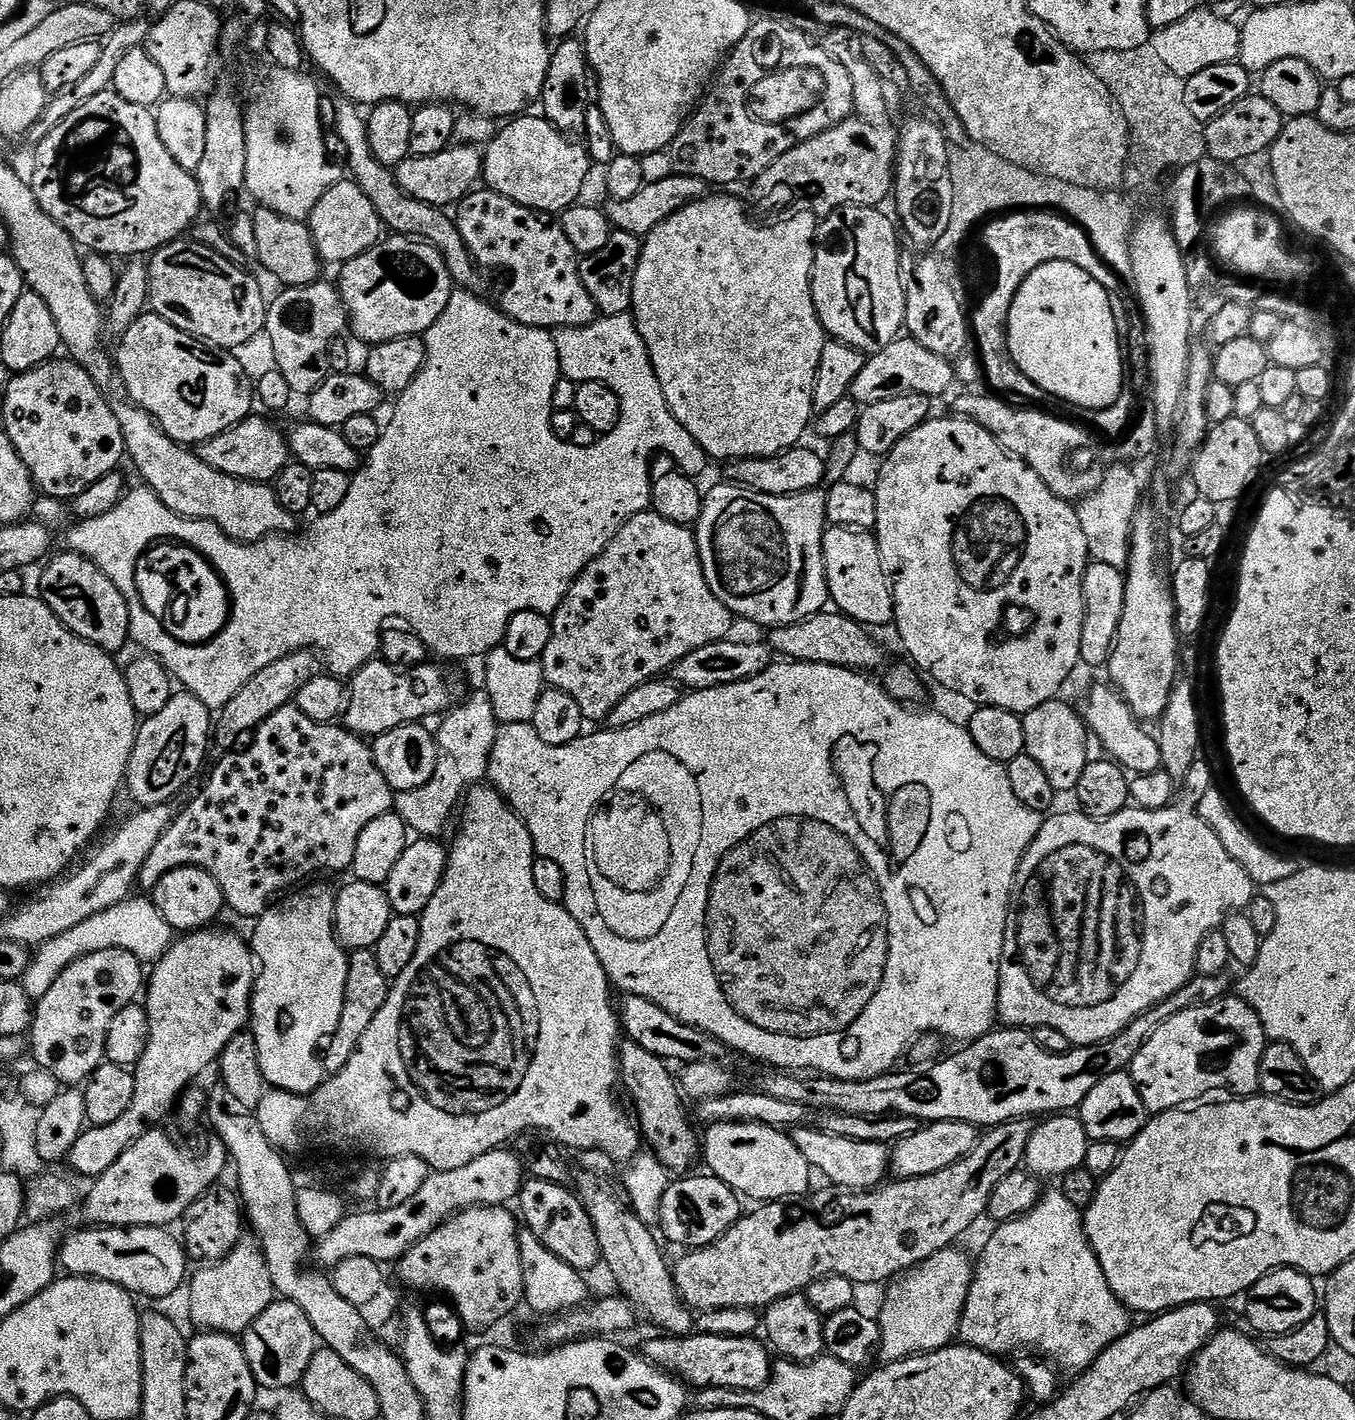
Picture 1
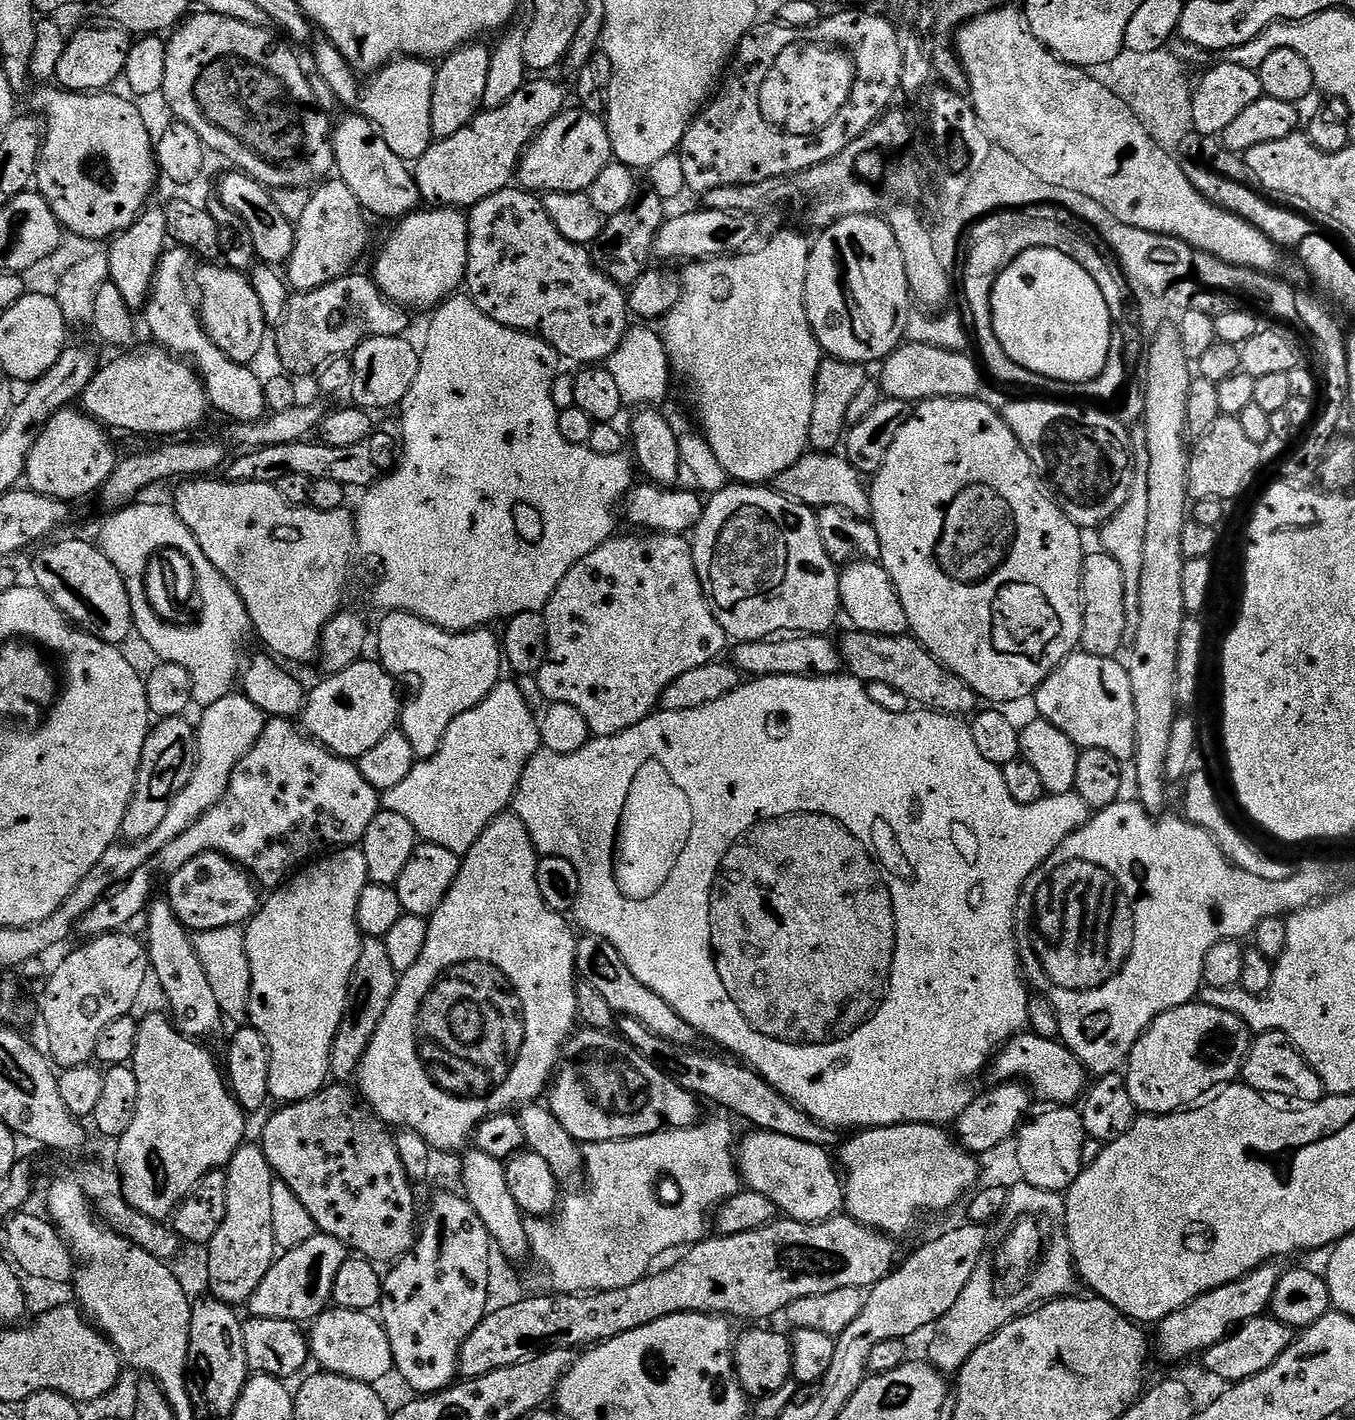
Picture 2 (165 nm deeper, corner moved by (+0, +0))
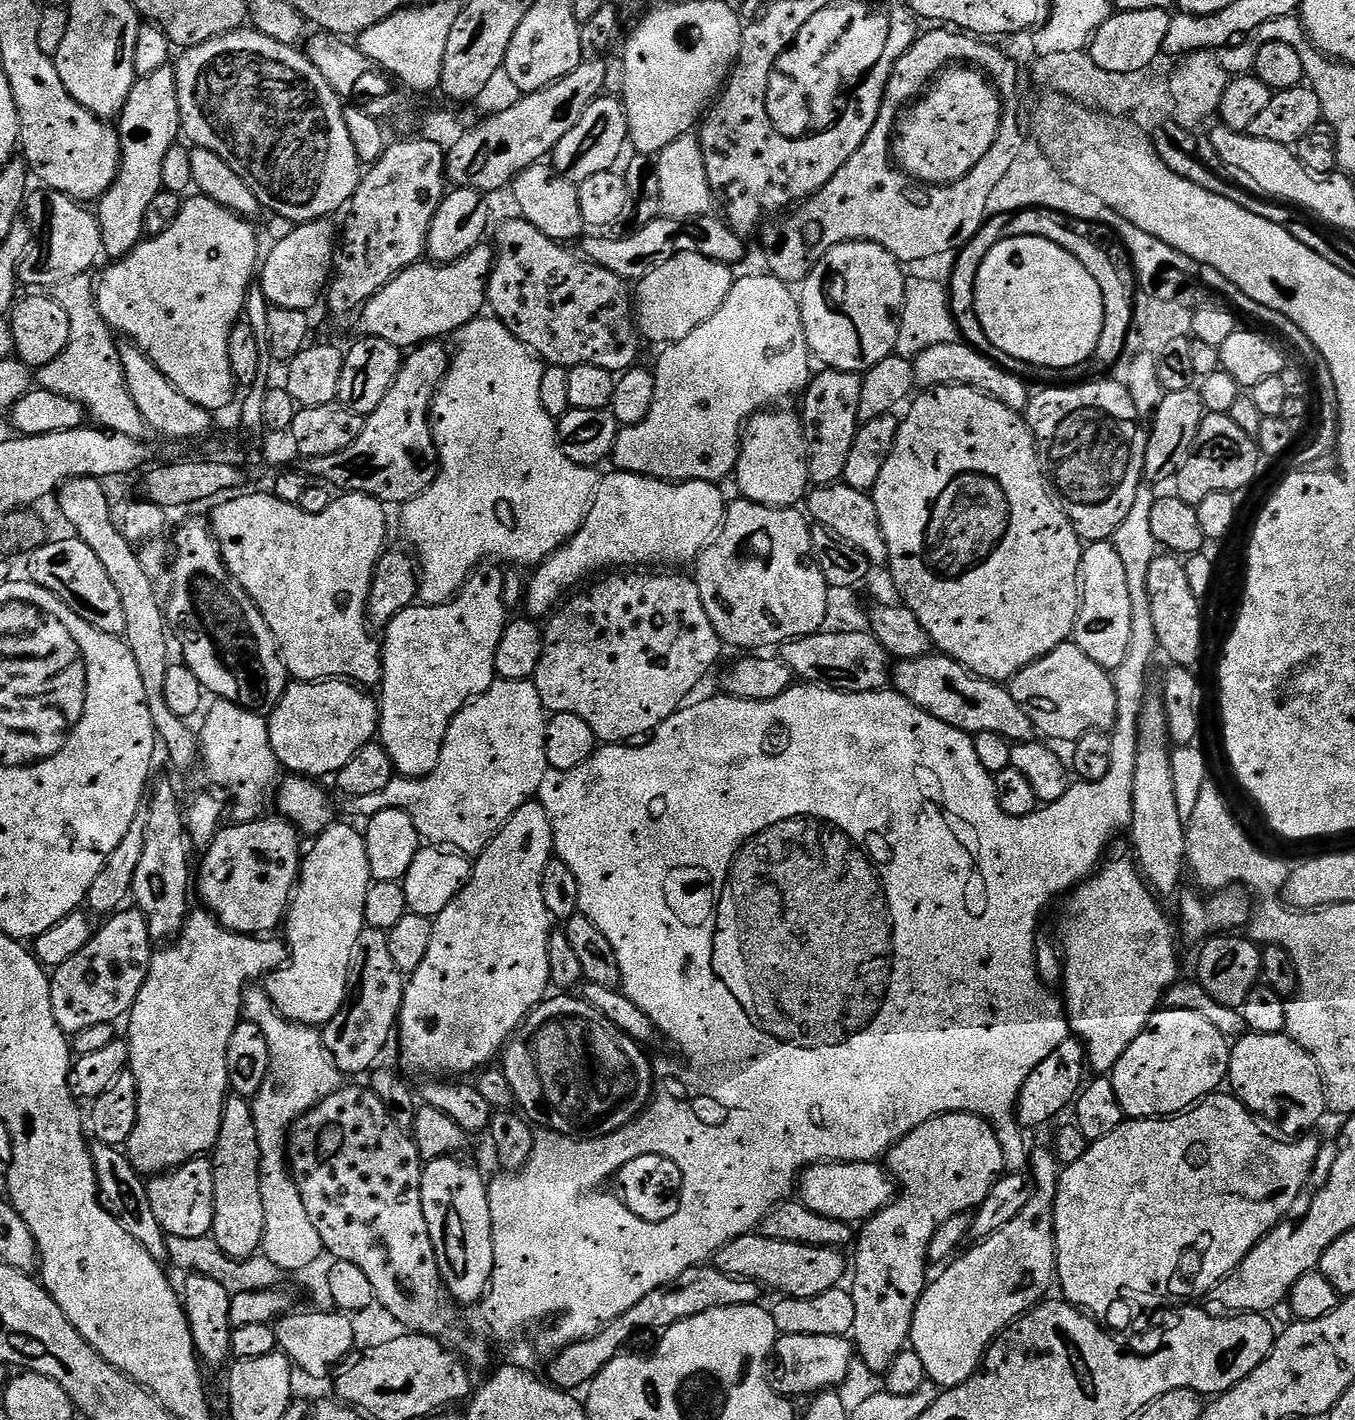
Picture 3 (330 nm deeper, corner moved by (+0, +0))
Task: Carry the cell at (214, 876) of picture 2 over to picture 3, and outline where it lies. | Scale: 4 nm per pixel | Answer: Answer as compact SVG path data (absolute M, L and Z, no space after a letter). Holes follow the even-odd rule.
M261 818L248 824L233 822L232 825L221 827L212 843L203 849L200 860L200 872L195 873L194 888L200 891L200 900L205 909L212 913L213 918L223 928L231 932L245 934L272 934L283 925L288 906L292 902L292 893L296 890L296 882L300 878L302 848L300 852L301 833L295 824L283 818L268 820Z

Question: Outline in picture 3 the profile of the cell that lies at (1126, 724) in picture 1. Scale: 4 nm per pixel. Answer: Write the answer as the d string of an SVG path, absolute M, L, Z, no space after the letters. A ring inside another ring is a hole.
M1074 642L1059 644L1050 654L1027 664L1012 677L1010 691L1014 702L1026 710L1033 729L1052 742L1075 742L1087 732L1111 729L1116 722L1118 698L1111 675L1098 662L1086 658Z

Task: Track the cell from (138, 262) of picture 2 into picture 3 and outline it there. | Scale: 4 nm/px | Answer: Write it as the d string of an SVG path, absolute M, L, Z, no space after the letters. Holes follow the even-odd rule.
M165 66L154 70L154 74L146 74L137 79L130 90L130 98L126 98L126 106L119 114L118 131L120 133L120 169L116 172L116 181L108 187L106 194L100 197L94 208L96 221L100 223L103 255L112 256L108 258L119 258L130 254L139 246L140 241L145 239L146 210L150 207L150 202L154 202L156 195L164 191L162 162L166 159L166 150L173 148L182 136L175 67Z

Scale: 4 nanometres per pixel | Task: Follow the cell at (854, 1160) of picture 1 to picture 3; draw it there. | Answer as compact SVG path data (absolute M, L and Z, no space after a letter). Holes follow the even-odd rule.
M947 1112L922 1122L922 1126L906 1134L893 1148L888 1149L887 1160L886 1168L898 1189L898 1195L878 1214L863 1221L854 1244L856 1269L850 1272L850 1291L854 1298L854 1326L850 1339L859 1363L861 1360L870 1371L877 1374L888 1372L894 1358L898 1358L898 1354L905 1351L909 1343L914 1310L929 1279L928 1251L934 1230L938 1230L946 1218L954 1218L954 1214L979 1208L996 1181L1005 1175L1004 1155L995 1127L969 1112Z

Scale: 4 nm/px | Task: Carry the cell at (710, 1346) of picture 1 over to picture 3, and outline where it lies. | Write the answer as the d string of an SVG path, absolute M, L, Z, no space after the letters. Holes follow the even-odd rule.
M794 1334L780 1336L768 1361L768 1380L779 1396L797 1398L811 1397L825 1390L835 1389L848 1376L854 1364L854 1345L851 1339L843 1336L811 1336Z

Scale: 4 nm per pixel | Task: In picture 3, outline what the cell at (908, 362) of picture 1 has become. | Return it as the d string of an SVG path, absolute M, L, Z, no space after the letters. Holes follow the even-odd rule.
M965 342L932 345L929 349L922 350L914 358L914 380L924 390L940 388L944 384L964 384L968 388L978 388L988 396L993 396L998 402L1002 402L1002 406L1010 406L1010 410L1015 412L1023 414L1028 409L1030 388L1027 388L1029 385L1025 377L1009 372Z

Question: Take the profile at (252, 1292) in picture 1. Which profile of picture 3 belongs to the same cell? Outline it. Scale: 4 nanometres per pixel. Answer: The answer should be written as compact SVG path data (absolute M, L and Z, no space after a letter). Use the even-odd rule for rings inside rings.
M229 1095L222 1110L222 1130L211 1157L214 1168L214 1226L212 1239L235 1260L257 1255L264 1242L266 1214L262 1210L260 1185L260 1151L258 1130L254 1130L251 1103L243 1096Z

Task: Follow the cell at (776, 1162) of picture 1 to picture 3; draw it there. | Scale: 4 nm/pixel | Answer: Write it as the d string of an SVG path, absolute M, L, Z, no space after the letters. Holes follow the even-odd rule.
M825 1162L812 1164L804 1169L798 1181L798 1199L814 1214L822 1214L822 1218L840 1220L843 1224L853 1226L869 1220L878 1214L894 1199L894 1181L879 1163L841 1164Z

